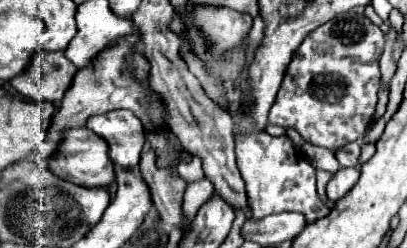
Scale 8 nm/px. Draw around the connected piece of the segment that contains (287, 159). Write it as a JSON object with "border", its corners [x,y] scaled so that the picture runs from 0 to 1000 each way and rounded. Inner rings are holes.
{"border":[[[595,472],[575,520],[580,536],[580,649],[585,681],[604,730],[609,819],[619,843],[619,883],[654,875],[693,851],[732,851],[757,899],[771,899],[811,859],[801,819],[776,778],[771,673],[757,657],[747,617],[717,577],[713,552],[668,552],[614,472]]]}

